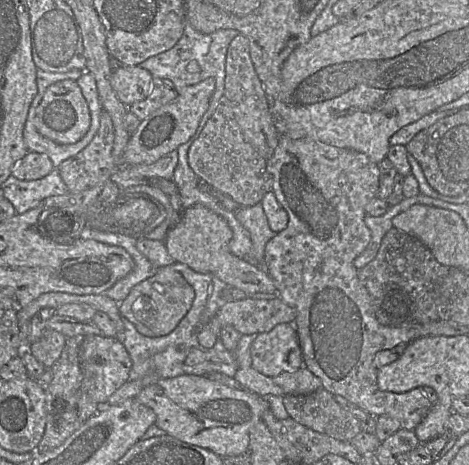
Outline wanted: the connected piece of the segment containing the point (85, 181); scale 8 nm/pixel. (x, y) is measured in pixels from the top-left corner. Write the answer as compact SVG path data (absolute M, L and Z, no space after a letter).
M106 111L100 114L100 126L82 151L63 161L58 168L69 193L102 185L118 168L113 156L114 127Z

